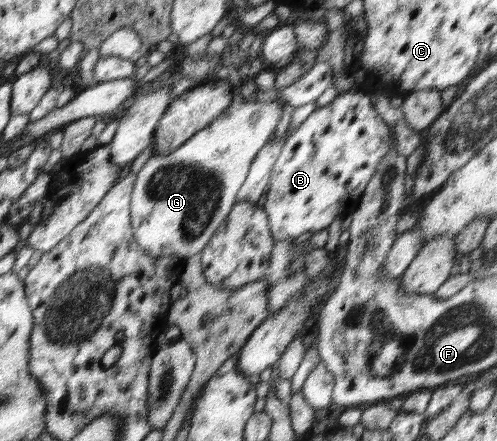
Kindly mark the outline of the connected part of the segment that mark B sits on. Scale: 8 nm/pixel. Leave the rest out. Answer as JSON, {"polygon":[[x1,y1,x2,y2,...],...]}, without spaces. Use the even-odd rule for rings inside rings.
{"polygon":[[355,89,336,96,326,106,316,108,293,129,273,165,263,203,273,238,294,239,307,231,319,232,327,229,338,215,352,214,356,211,362,192,376,173,383,157,391,150,391,122,389,118,376,113,371,96]]}

